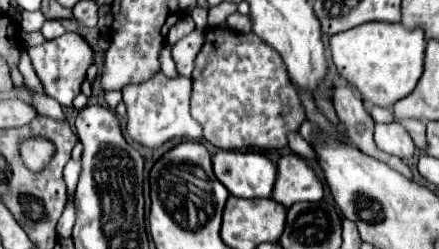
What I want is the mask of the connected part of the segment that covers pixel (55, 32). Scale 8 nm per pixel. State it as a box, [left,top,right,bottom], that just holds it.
[41,20,65,40]

